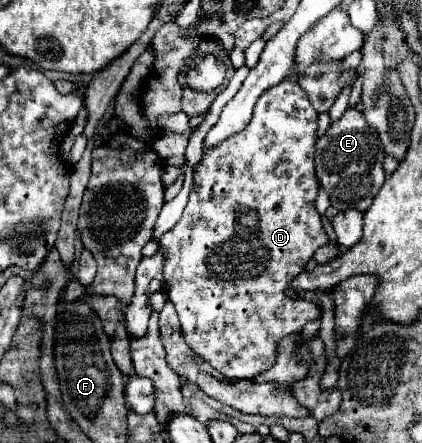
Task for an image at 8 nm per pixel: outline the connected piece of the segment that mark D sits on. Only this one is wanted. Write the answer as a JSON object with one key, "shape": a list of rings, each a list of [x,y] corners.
{"shape":[[[283,80],[267,90],[243,132],[205,150],[195,168],[189,202],[181,220],[161,236],[161,250],[165,254],[163,288],[179,314],[183,338],[193,352],[227,378],[251,380],[269,370],[275,362],[277,342],[321,316],[313,302],[285,296],[287,284],[305,268],[315,250],[329,242],[313,204],[319,188],[313,168],[315,130],[317,112],[297,82]]]}

